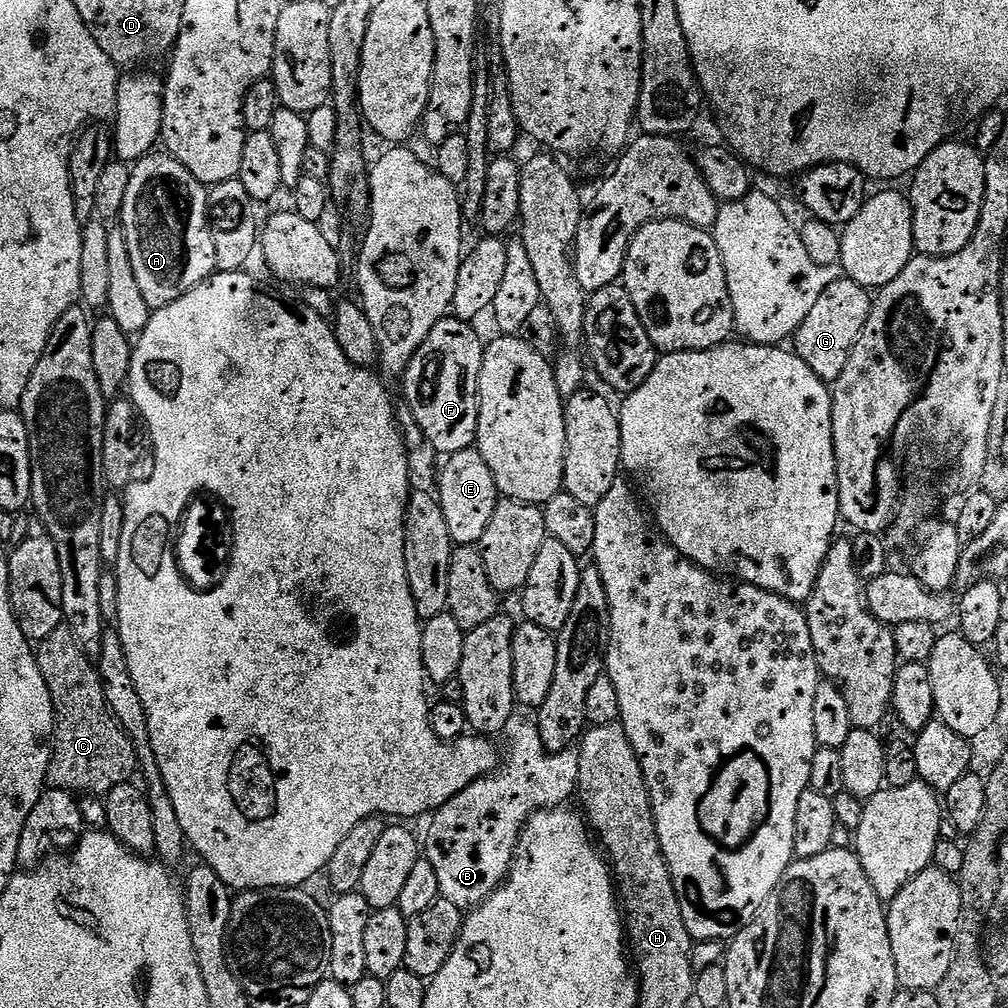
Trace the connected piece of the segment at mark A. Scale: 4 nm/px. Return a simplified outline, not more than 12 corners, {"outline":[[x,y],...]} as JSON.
{"outline":[[173,156],[131,169],[119,223],[149,309],[217,271],[209,189]]}

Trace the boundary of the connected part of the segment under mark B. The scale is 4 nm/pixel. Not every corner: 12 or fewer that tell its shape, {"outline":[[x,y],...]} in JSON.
{"outline":[[535,727],[428,836],[440,896],[475,910],[502,887],[531,821],[580,787],[580,761]]}

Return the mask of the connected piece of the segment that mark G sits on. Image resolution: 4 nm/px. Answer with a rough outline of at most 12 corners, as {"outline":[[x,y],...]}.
{"outline":[[841,278],[794,337],[794,352],[825,382],[873,319],[869,289]]}

